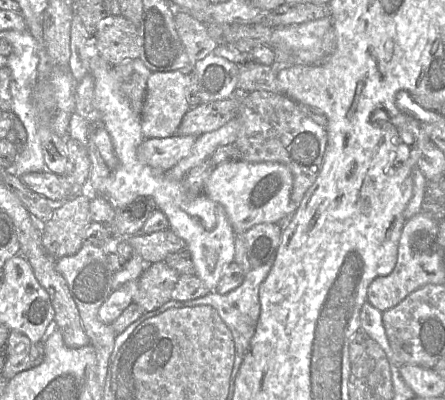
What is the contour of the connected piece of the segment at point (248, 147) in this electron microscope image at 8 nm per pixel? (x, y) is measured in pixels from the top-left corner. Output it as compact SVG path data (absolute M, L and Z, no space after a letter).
M263 90L247 94L241 102L235 118L239 122L235 144L243 161L281 163L288 167L292 173L291 213L277 222L283 230L320 173L328 142L326 128L321 127L303 114L299 110L298 104L285 94Z

